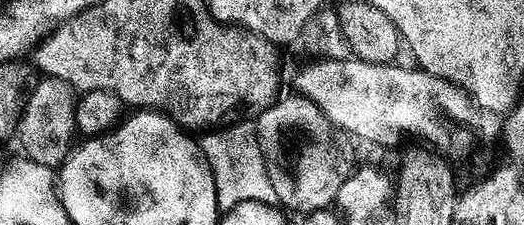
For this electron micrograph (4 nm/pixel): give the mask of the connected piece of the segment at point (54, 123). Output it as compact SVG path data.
M40 77L35 85L30 87L27 103L19 121L17 143L19 142L20 148L23 149L20 150L22 157L52 168L62 166L77 142L76 103L77 91L65 80Z

